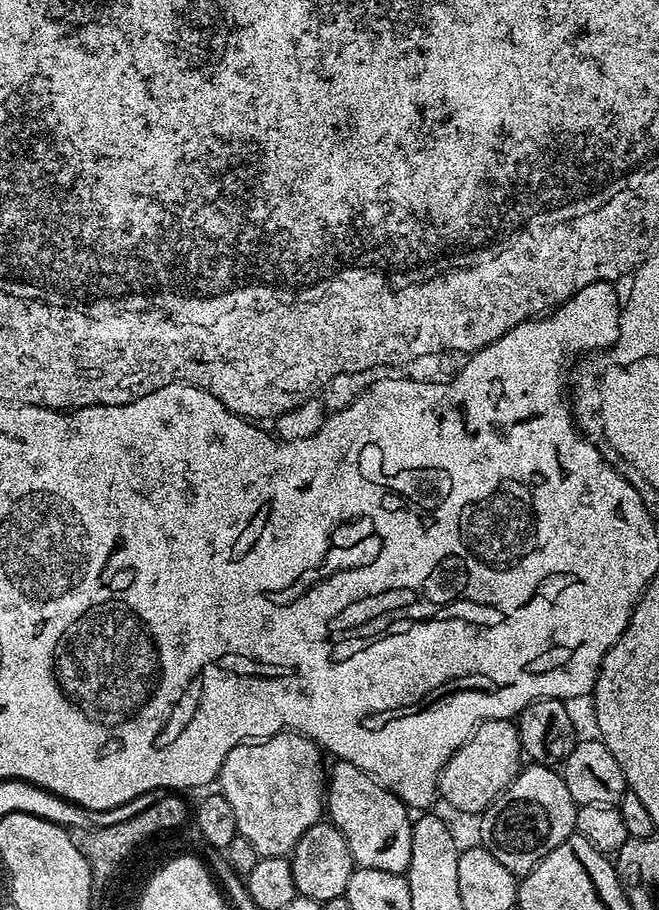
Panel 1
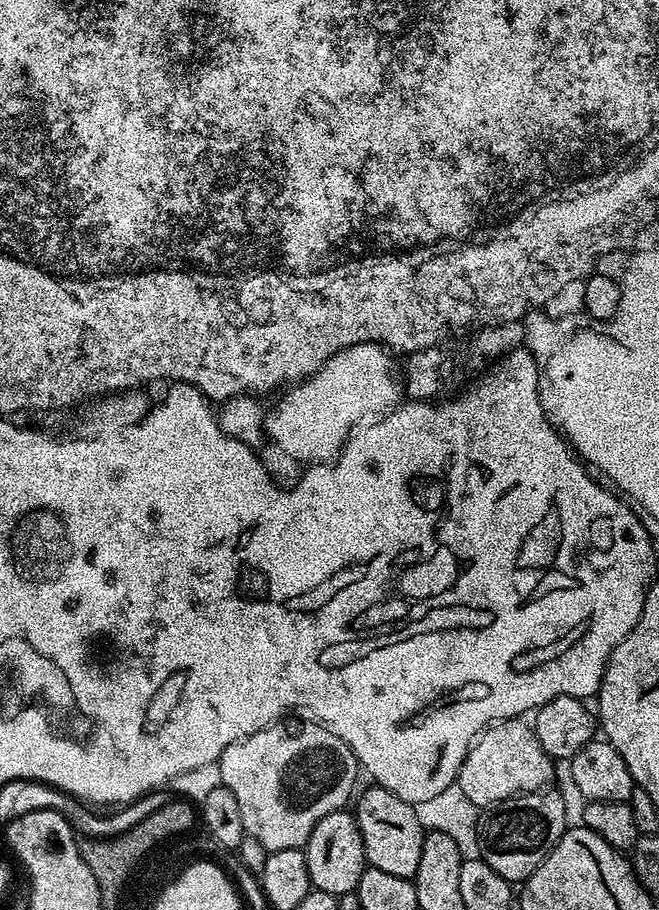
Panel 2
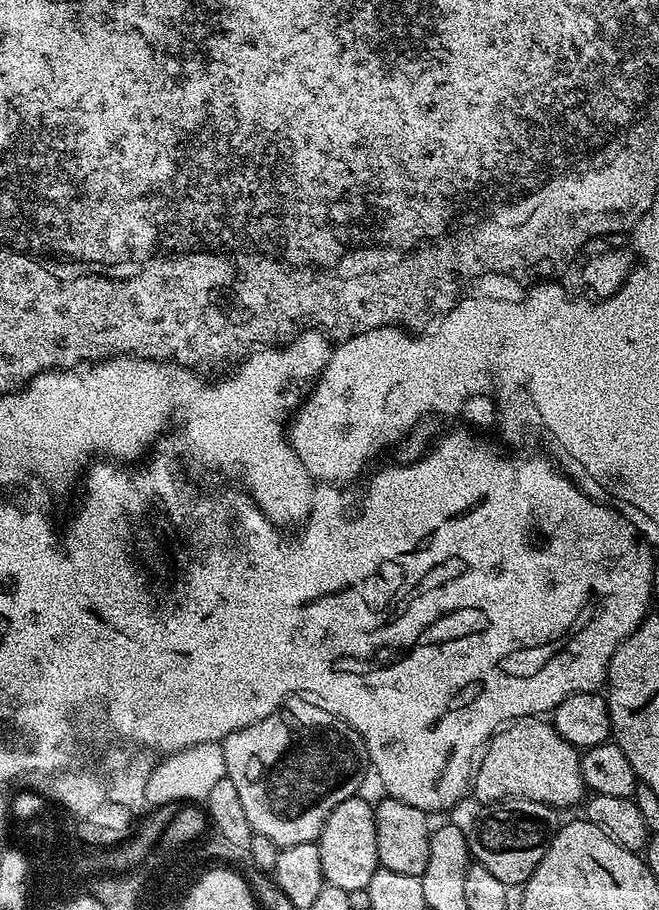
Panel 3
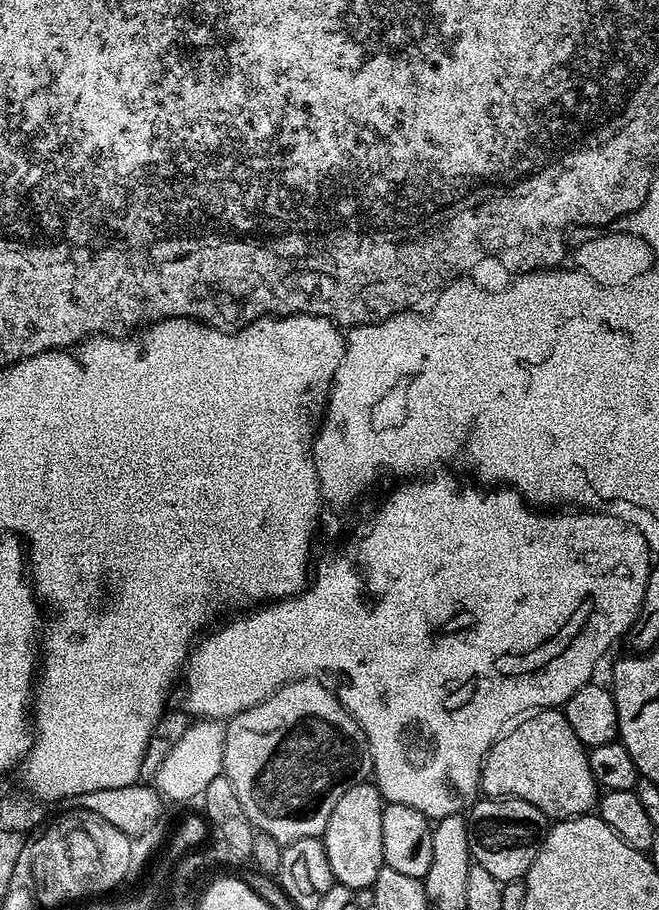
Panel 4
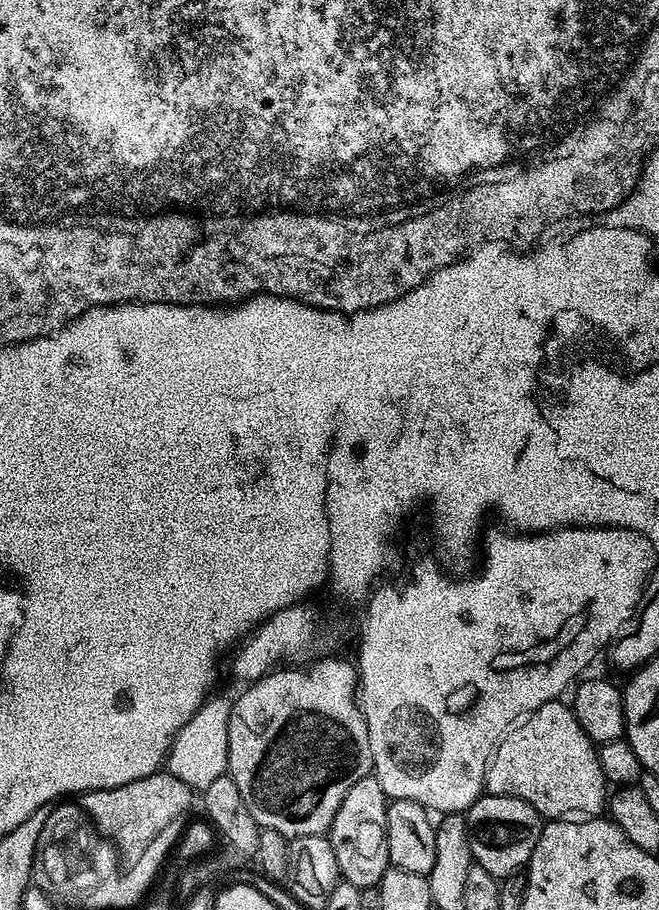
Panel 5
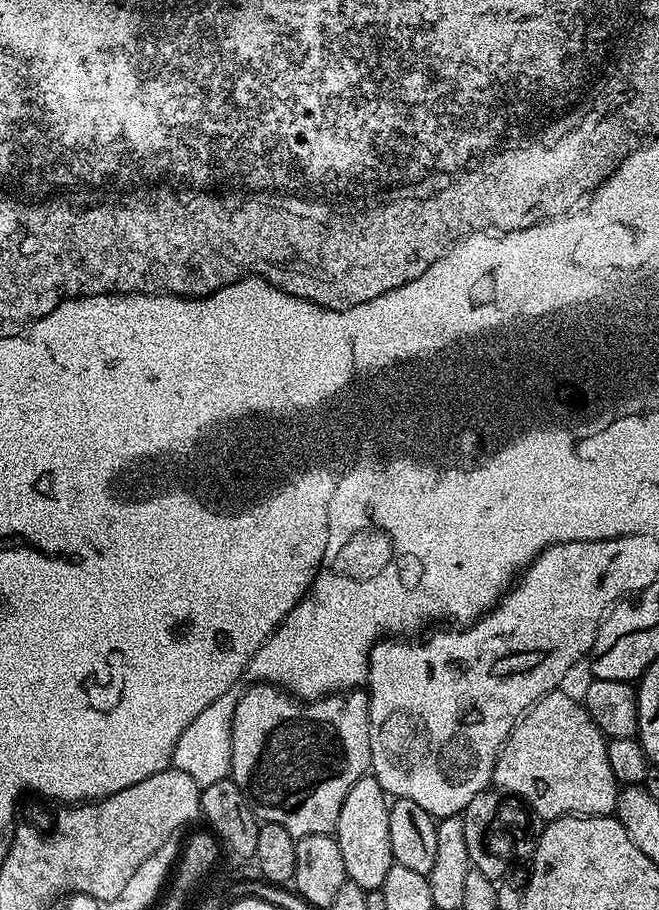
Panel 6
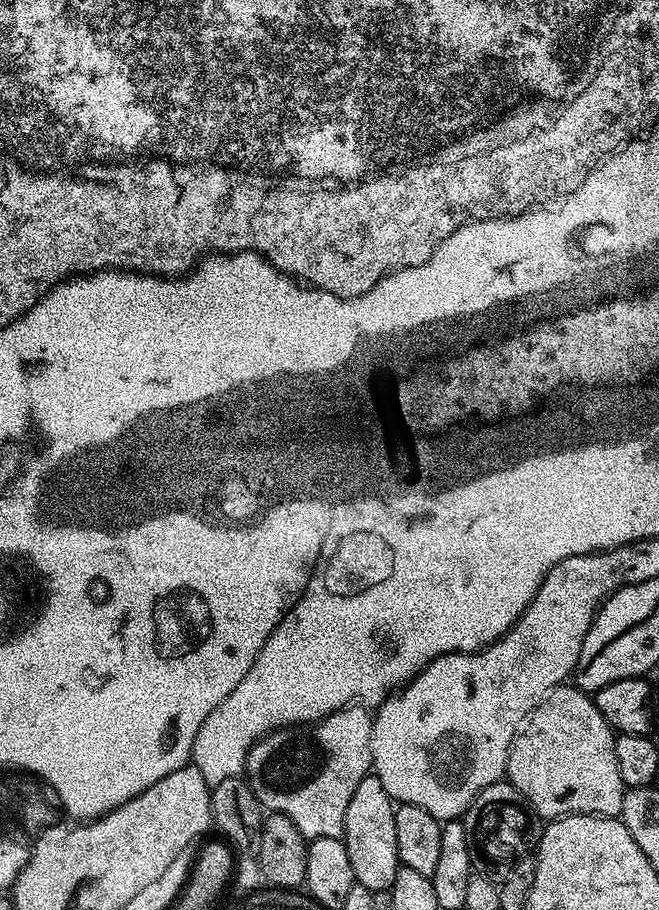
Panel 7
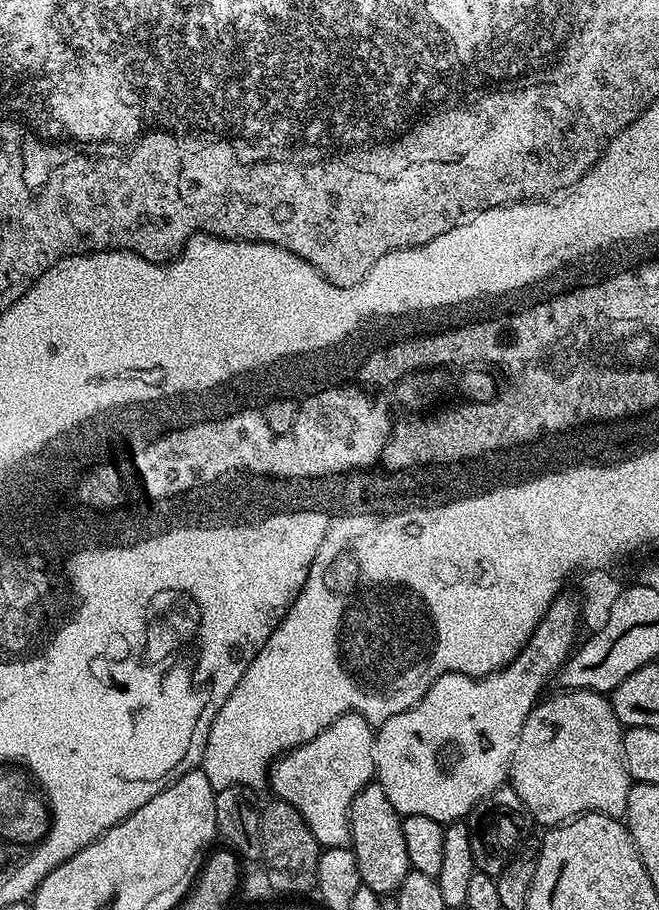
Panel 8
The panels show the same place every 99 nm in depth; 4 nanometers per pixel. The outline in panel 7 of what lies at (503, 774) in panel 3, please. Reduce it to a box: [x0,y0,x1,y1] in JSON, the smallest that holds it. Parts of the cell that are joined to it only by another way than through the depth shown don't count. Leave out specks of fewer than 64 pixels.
[507,682,626,822]

